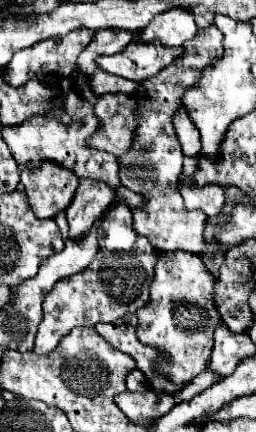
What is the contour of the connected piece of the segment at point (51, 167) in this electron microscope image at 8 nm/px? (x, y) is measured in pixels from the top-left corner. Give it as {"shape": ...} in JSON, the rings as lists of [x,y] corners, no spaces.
{"shape":[[[41,161],[39,167],[31,167],[29,163],[25,163],[19,175],[21,175],[23,193],[27,195],[29,207],[39,219],[51,219],[55,213],[67,209],[77,189],[77,175],[71,169],[65,169],[63,165],[55,161]]]}

